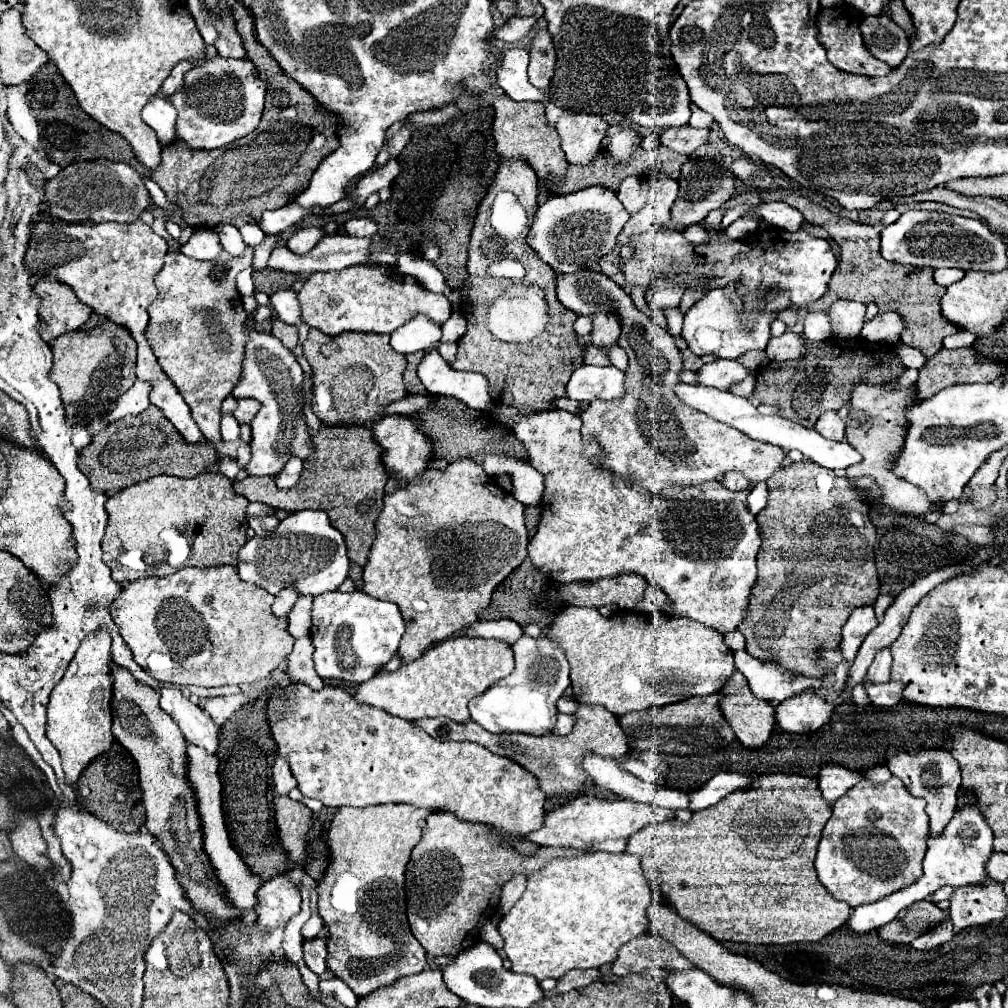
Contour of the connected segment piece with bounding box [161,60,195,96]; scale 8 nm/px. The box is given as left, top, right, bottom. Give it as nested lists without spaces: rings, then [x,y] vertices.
[[[181,60],[181,64],[175,66],[175,68],[171,70],[171,74],[165,78],[165,82],[161,84],[161,94],[163,94],[163,96],[171,96],[171,94],[179,92],[179,88],[183,88],[183,76],[185,76],[185,72],[189,72],[191,68],[195,68],[193,62]]]

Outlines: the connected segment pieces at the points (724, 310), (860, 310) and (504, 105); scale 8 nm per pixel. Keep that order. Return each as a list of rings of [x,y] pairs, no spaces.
[[[731,286],[711,290],[705,294],[705,298],[695,302],[687,310],[685,322],[683,322],[683,338],[689,350],[697,356],[715,354],[717,358],[737,360],[741,354],[749,350],[765,350],[771,338],[769,324],[773,320],[773,312],[777,314],[789,306],[791,302],[787,294],[763,296],[763,292],[759,292],[759,294],[747,294],[745,298],[739,298],[735,296],[735,292],[731,292]]]
[[[837,300],[831,304],[827,310],[833,334],[837,338],[849,340],[857,338],[861,328],[863,328],[863,318],[865,318],[865,304],[851,302],[851,300]]]
[[[501,94],[495,104],[495,118],[493,118],[493,136],[495,136],[495,152],[501,160],[523,160],[527,162],[537,178],[543,182],[547,190],[555,190],[557,182],[565,178],[569,162],[559,146],[557,130],[547,126],[545,106],[543,102],[515,102],[507,94]]]

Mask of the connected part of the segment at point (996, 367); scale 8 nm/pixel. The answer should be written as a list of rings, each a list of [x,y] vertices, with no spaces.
[[[959,348],[959,350],[941,350],[935,356],[927,360],[927,366],[919,370],[919,380],[917,380],[917,398],[925,400],[937,394],[939,390],[953,386],[953,384],[975,384],[975,382],[993,382],[997,376],[1005,372],[1005,366],[999,362],[991,362],[983,358],[979,362],[979,356],[973,348]]]

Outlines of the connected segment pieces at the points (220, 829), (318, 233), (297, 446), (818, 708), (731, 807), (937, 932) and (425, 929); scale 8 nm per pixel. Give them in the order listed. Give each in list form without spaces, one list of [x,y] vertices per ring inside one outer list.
[[[187,744],[187,780],[195,792],[195,802],[199,808],[199,822],[203,826],[203,850],[207,852],[211,866],[215,868],[215,876],[219,876],[219,884],[225,888],[225,898],[233,908],[247,910],[255,906],[255,892],[263,880],[259,876],[253,876],[243,864],[239,852],[233,848],[227,828],[225,828],[225,818],[223,818],[223,800],[221,800],[221,780],[219,780],[219,758],[215,754],[209,754],[207,750]]]
[[[311,226],[311,228],[299,228],[291,238],[289,238],[289,242],[287,242],[287,248],[291,250],[291,252],[295,252],[295,254],[305,254],[307,250],[311,250],[315,244],[317,244],[317,240],[323,236],[323,228],[315,228],[315,226]]]
[[[251,332],[251,340],[245,346],[245,356],[241,362],[241,376],[231,392],[233,398],[253,398],[259,400],[261,408],[251,426],[251,462],[245,468],[249,476],[277,476],[279,468],[287,464],[291,456],[307,460],[313,454],[313,444],[309,440],[307,422],[303,414],[305,398],[301,390],[303,370],[289,348],[281,344],[273,334]]]
[[[801,692],[783,700],[775,708],[775,722],[785,732],[805,734],[827,724],[831,714],[833,706],[819,698],[815,692]]]
[[[757,774],[743,790],[735,790],[715,806],[693,812],[689,822],[677,818],[647,824],[627,840],[627,854],[641,858],[643,872],[679,916],[715,940],[745,944],[819,942],[843,926],[851,914],[845,902],[835,900],[819,882],[813,860],[821,830],[831,818],[831,806],[819,790],[817,778],[797,774]]]
[[[945,920],[937,928],[919,936],[911,946],[915,950],[935,950],[935,948],[939,948],[945,942],[951,942],[951,940],[953,940],[953,924],[951,924],[951,920]]]
[[[433,812],[407,866],[405,894],[411,932],[429,958],[457,956],[479,942],[479,930],[495,916],[499,892],[507,880],[515,874],[535,874],[549,860],[573,854],[575,850],[567,848],[539,848],[539,854],[523,856],[513,848],[513,840],[505,832],[457,820],[453,812]]]

